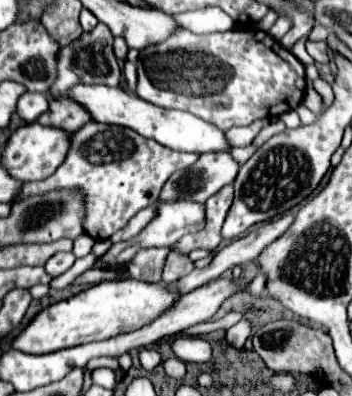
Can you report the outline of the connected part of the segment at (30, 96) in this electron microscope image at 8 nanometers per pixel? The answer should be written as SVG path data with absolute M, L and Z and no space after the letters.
M27 91L17 101L17 115L27 123L37 121L37 117L45 111L47 111L47 97L43 93L29 93Z

